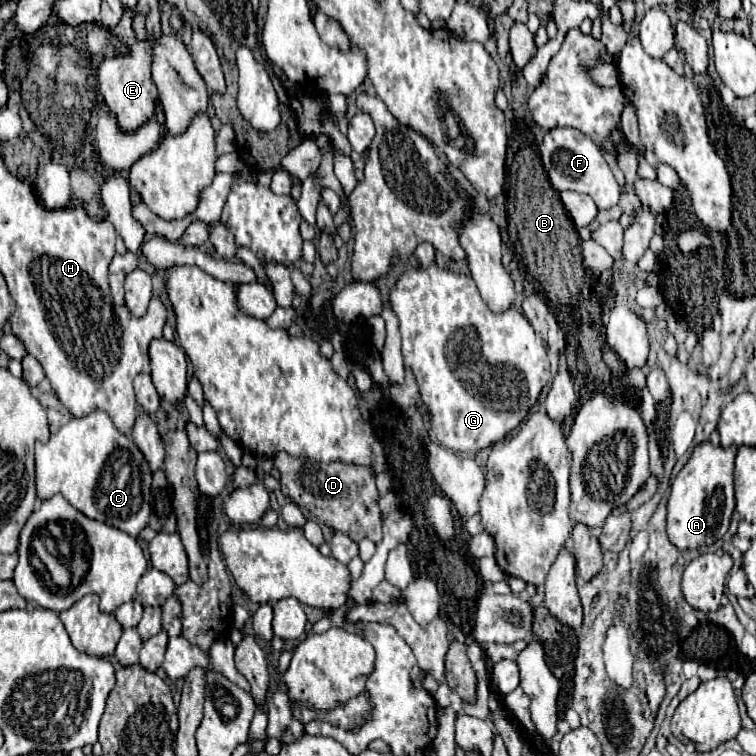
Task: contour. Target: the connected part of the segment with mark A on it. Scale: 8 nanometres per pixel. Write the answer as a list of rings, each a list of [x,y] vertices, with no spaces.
[[[710,440],[694,446],[690,460],[672,482],[668,500],[668,536],[676,548],[694,550],[714,544],[728,530],[734,512],[734,458],[736,448],[722,448]]]

